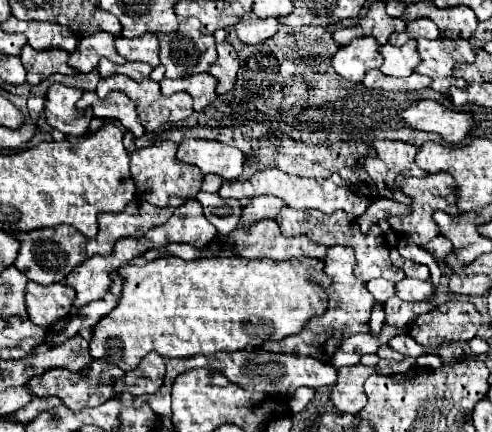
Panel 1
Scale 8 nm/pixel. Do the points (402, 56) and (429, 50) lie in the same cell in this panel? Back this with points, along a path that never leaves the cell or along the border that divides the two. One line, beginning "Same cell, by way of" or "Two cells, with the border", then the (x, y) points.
Two cells, with the border (414, 72), (415, 67), (419, 65), (421, 60), (421, 56), (419, 55), (417, 49), (417, 40)

